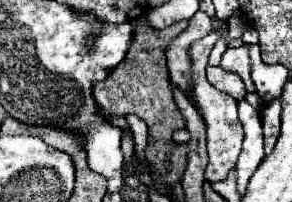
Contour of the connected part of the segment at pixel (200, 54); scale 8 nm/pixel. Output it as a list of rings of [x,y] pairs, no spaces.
[[[215,27],[209,35],[197,39],[191,47],[189,47],[189,55],[191,55],[191,101],[195,103],[197,111],[201,113],[205,125],[207,125],[207,153],[209,153],[209,163],[205,169],[205,179],[209,183],[215,181],[223,181],[227,177],[227,173],[235,167],[237,157],[241,153],[241,143],[243,143],[243,127],[241,121],[237,117],[237,101],[231,95],[221,93],[219,89],[215,89],[207,77],[205,77],[205,67],[207,67],[207,57],[215,45],[217,39],[221,39],[223,27]]]

